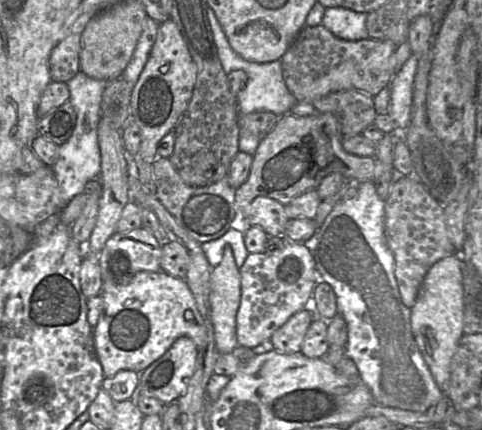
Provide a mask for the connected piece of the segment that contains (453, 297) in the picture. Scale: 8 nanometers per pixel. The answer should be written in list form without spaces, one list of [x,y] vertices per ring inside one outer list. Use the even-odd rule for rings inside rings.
[[[460,253],[436,262],[427,272],[410,315],[414,340],[444,395],[450,381],[452,357],[463,334],[464,295]]]

